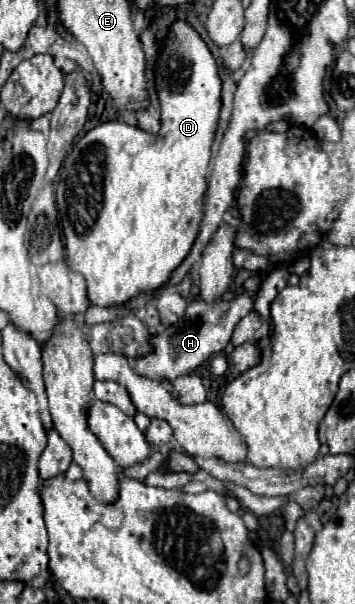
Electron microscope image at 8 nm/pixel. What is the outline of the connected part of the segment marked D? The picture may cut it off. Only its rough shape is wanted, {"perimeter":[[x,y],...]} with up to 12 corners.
{"perimeter":[[172,25],[160,137],[102,123],[62,163],[88,299],[154,291],[202,221],[222,83]]}

